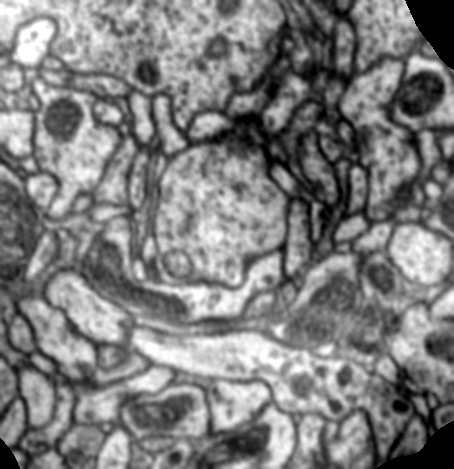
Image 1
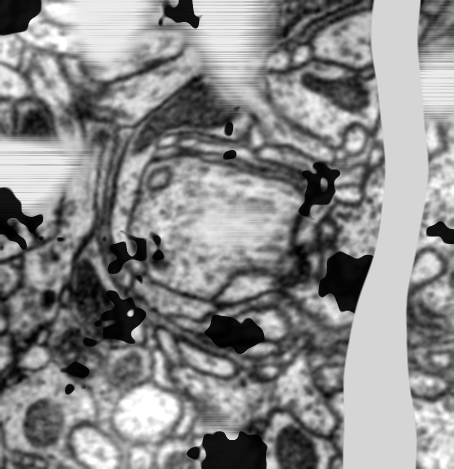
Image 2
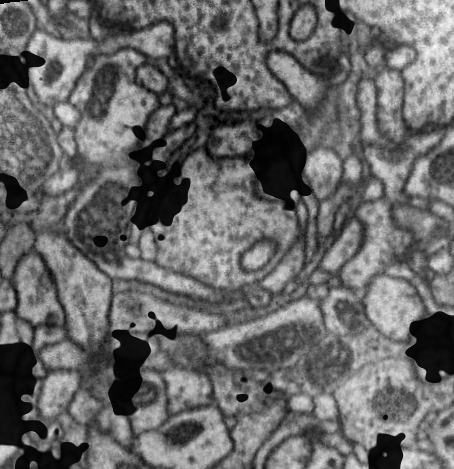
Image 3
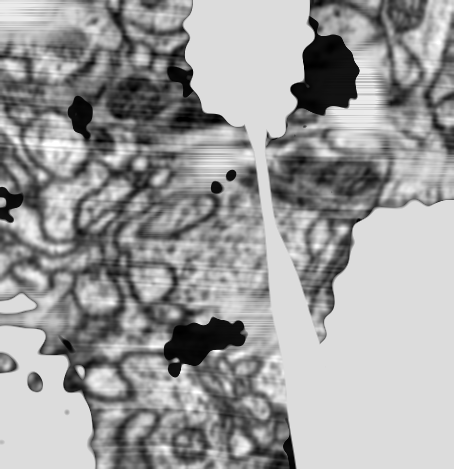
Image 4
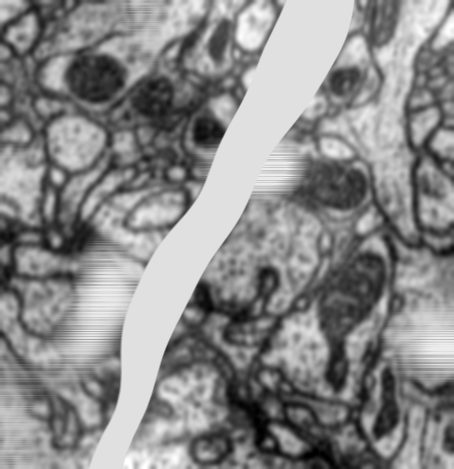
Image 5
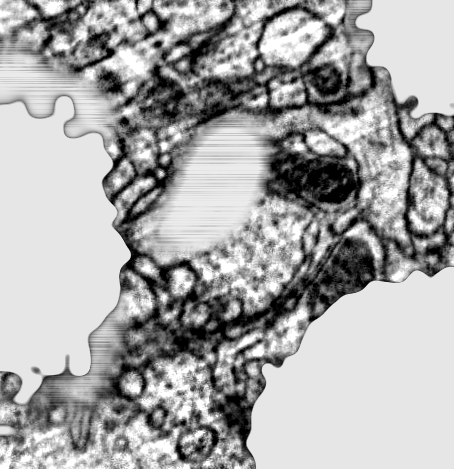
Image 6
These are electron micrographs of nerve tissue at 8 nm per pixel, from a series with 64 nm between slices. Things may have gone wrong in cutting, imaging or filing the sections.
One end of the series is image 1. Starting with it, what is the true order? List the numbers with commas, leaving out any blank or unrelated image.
1, 2, 3, 4, 6, 5

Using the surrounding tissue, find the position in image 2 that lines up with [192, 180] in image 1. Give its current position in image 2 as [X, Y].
[270, 210]

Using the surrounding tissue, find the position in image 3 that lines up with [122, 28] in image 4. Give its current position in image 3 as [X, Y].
[343, 427]

